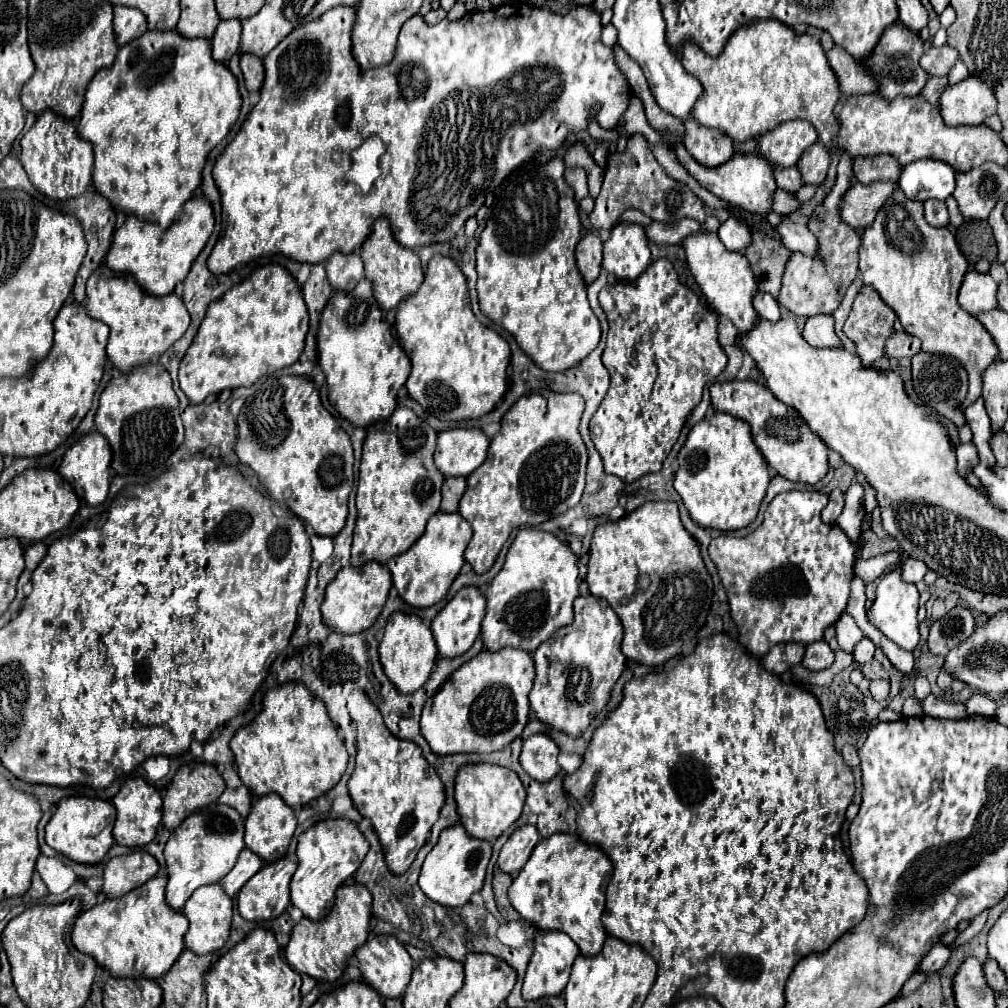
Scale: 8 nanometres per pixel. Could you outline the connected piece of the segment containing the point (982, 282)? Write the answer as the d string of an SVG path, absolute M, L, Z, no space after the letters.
M969 269L959 291L959 305L977 317L979 313L987 313L999 307L995 293L997 283L991 279L991 275L981 275L975 269Z

